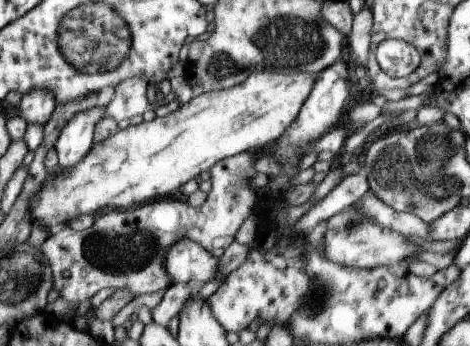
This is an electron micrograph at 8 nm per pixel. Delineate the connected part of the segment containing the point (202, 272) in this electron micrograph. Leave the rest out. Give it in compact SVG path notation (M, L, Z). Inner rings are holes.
M179 240L167 252L165 272L172 283L194 281L202 286L216 277L219 259L192 240Z

